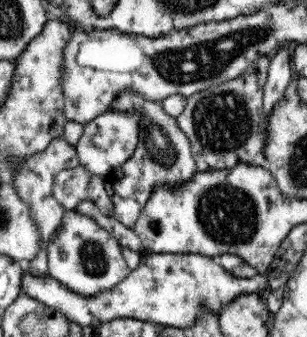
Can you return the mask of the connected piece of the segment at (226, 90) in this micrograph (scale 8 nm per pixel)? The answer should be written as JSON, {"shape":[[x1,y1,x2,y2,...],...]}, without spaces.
{"shape":[[260,56,255,62,249,64,241,76,187,97,185,111,176,118,176,121,179,128,188,136,192,152,198,158,195,162,197,170,218,171,243,163,253,164,255,156,263,151,263,87,266,83,269,65,269,56]]}

